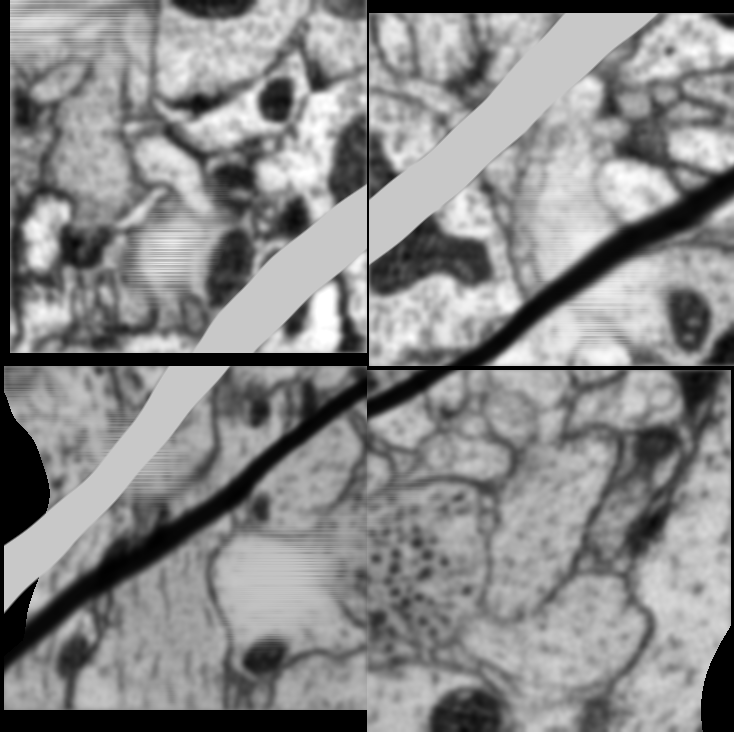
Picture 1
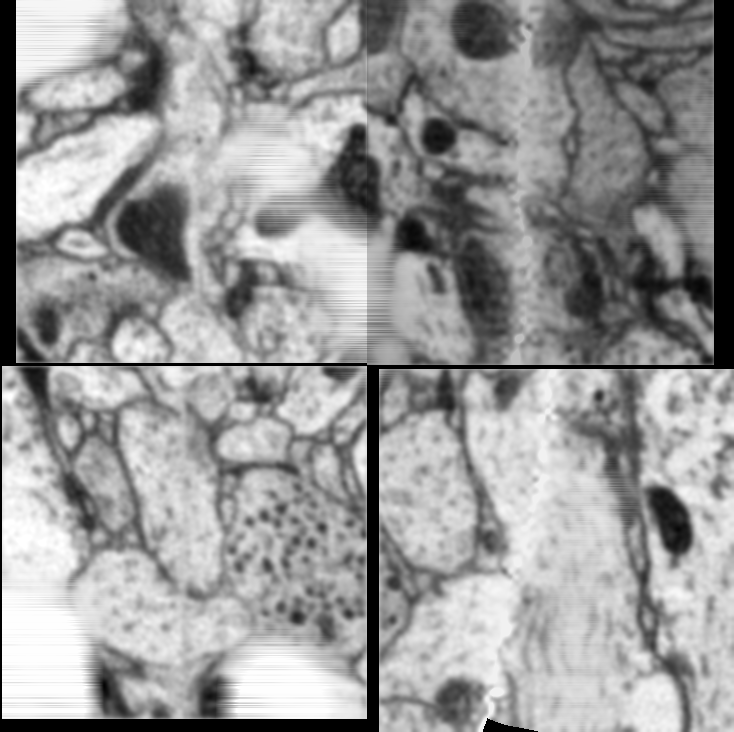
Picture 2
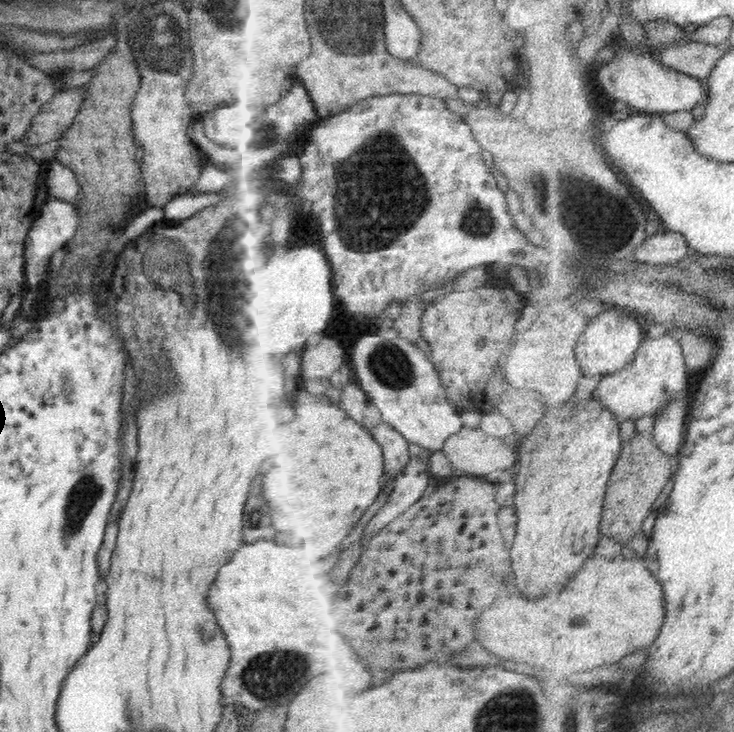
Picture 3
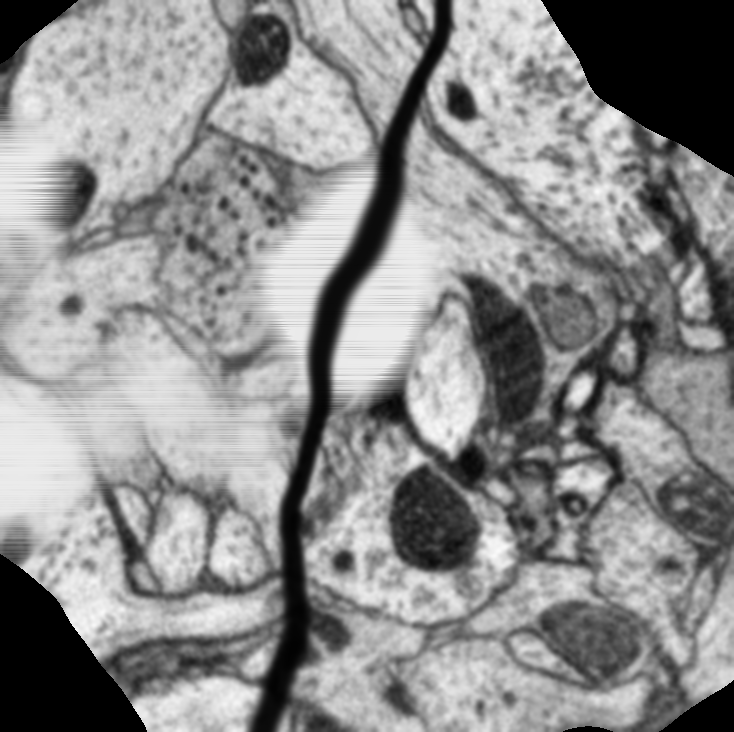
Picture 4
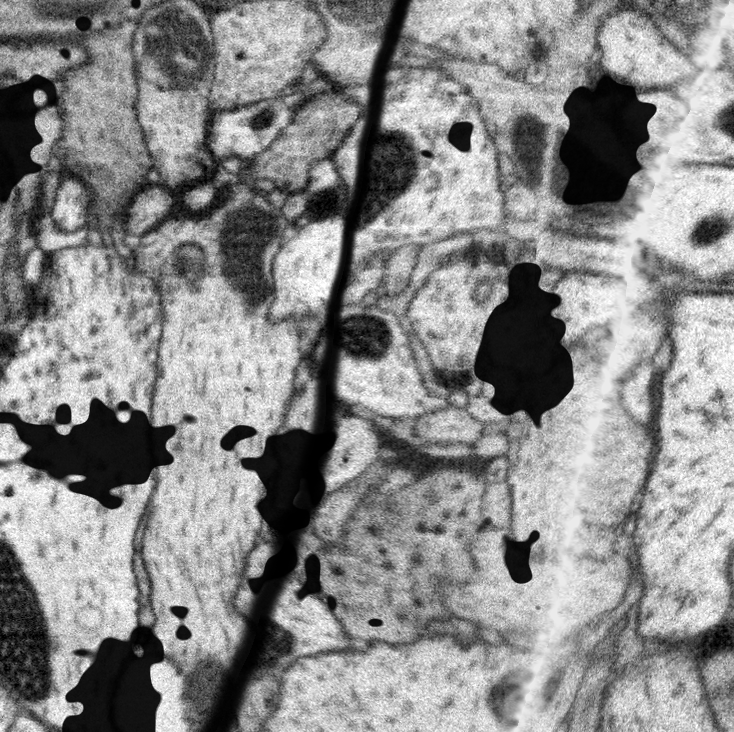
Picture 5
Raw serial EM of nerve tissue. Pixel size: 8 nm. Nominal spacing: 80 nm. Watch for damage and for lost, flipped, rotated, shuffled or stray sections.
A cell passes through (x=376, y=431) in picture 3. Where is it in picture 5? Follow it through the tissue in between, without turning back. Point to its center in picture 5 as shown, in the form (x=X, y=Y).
(x=354, y=439)

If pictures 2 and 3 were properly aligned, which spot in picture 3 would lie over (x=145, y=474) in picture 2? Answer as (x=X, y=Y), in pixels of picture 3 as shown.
(x=589, y=487)

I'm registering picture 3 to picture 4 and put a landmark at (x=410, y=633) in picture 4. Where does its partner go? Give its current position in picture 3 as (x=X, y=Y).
(x=474, y=117)

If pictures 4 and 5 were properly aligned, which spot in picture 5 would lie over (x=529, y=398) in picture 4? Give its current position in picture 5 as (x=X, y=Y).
(x=243, y=225)

